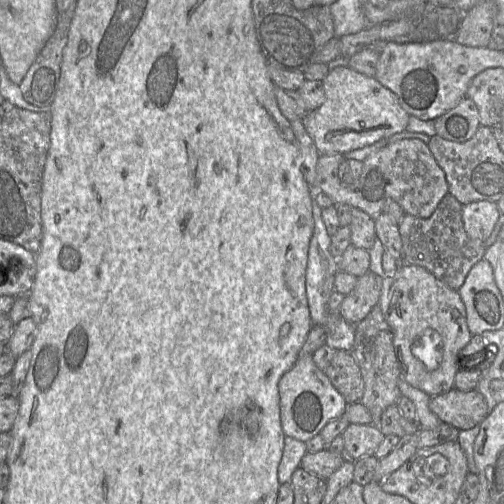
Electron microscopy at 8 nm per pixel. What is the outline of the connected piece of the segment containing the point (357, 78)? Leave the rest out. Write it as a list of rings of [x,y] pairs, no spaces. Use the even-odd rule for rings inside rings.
[[[336,67],[322,80],[326,100],[302,118],[305,130],[318,152],[341,154],[371,145],[382,138],[406,131],[410,115],[401,107],[397,96],[375,77],[349,67]]]

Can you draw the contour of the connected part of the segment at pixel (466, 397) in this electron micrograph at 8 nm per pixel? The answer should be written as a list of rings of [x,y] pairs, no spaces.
[[[478,390],[450,391],[433,396],[429,408],[443,423],[458,430],[468,430],[479,426],[488,415],[485,397]]]

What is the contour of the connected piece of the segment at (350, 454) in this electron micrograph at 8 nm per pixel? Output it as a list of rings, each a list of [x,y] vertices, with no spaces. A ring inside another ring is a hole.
[[[349,424],[341,435],[344,453],[352,461],[374,455],[385,438],[376,424]]]

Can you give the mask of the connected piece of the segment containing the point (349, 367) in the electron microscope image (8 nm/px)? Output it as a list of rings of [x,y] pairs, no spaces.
[[[337,350],[323,372],[348,405],[360,403],[364,394],[364,382],[352,352]]]

